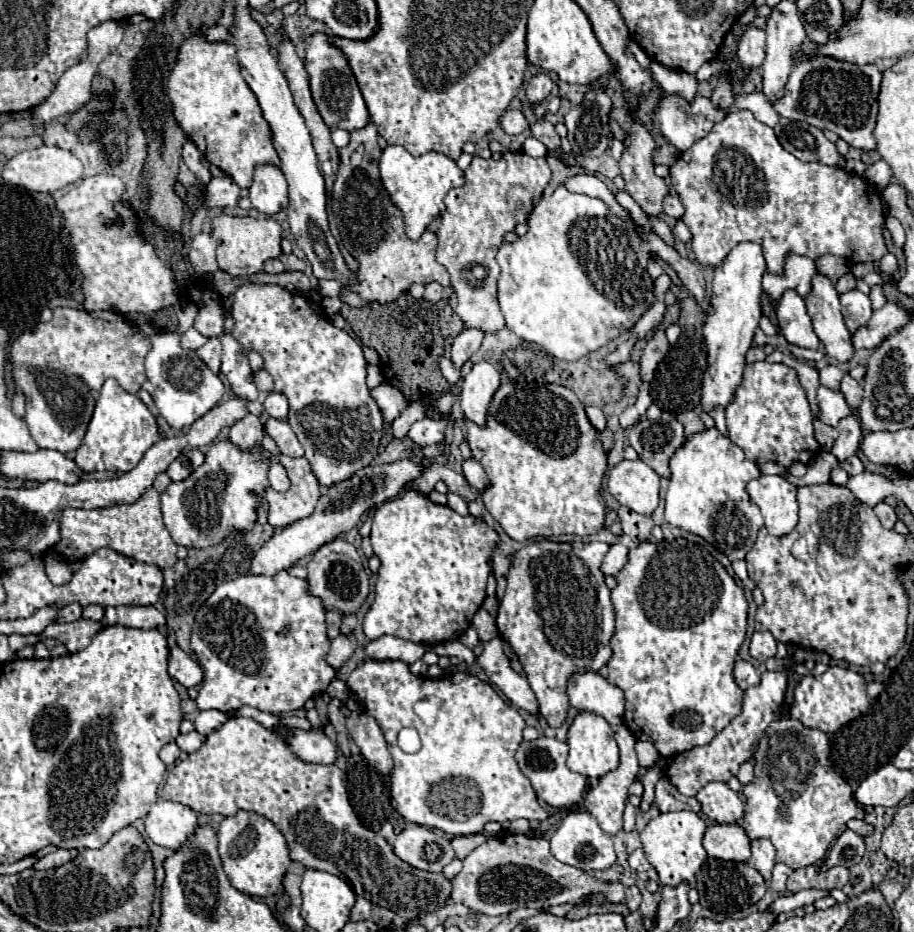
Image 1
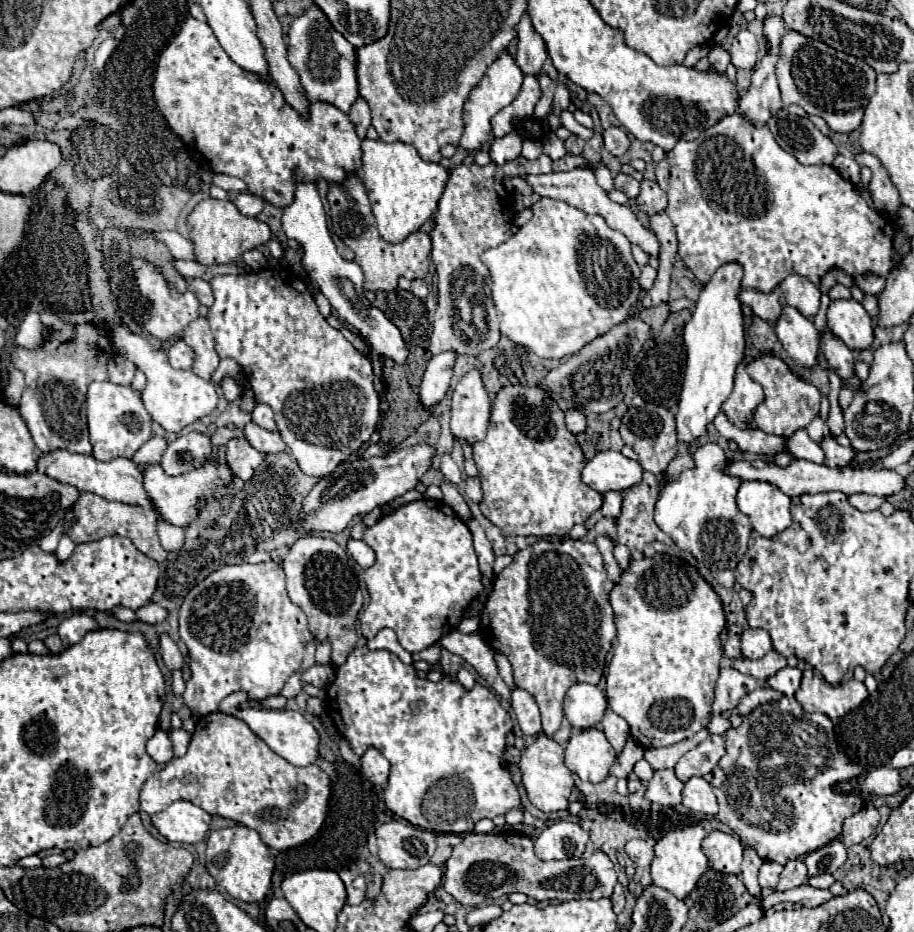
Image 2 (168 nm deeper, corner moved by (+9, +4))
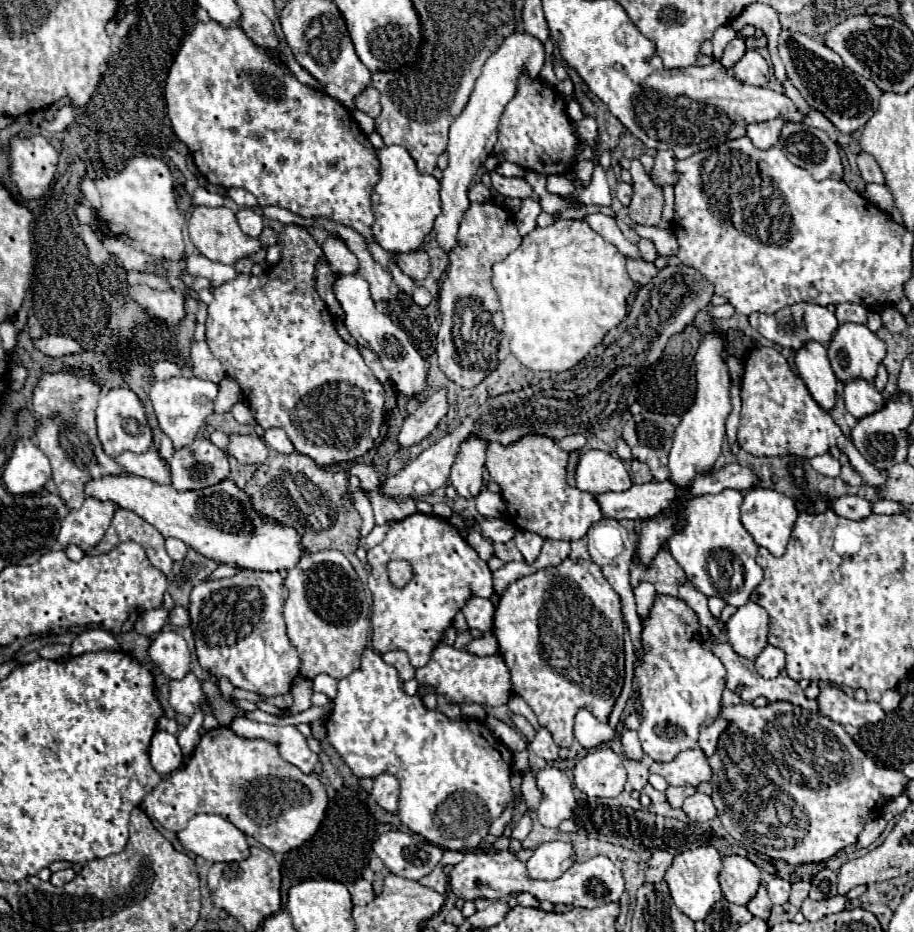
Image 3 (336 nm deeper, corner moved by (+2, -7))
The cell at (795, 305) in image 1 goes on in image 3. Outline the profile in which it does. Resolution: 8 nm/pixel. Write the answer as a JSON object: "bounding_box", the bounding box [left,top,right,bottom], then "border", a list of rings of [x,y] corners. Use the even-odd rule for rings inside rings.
{"bounding_box":[795,341,837,411],"border":[[[811,341],[797,351],[795,365],[811,397],[823,407],[823,411],[831,411],[837,401],[837,379],[827,359],[827,349],[821,343]]]}

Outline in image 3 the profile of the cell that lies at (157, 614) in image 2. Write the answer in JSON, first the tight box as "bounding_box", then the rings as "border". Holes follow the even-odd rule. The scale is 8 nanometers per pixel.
{"bounding_box":[169,607,191,627],"border":[[[173,607],[173,609],[171,609],[169,623],[177,625],[177,627],[189,627],[189,623],[191,623],[191,619],[189,619],[189,611],[187,611],[185,607]]]}

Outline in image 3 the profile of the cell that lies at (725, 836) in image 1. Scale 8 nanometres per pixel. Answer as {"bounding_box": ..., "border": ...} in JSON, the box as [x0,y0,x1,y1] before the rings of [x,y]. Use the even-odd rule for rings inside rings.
{"bounding_box":[719,855,761,905],"border":[[[729,855],[723,859],[719,883],[729,903],[747,905],[761,885],[761,869],[755,867],[747,857]]]}

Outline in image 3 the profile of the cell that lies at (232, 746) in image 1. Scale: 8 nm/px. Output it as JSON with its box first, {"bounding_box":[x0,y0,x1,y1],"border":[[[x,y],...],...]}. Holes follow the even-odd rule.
{"bounding_box":[141,727,327,853],"border":[[[217,727],[201,737],[201,743],[189,757],[185,769],[173,771],[169,777],[163,777],[161,783],[145,795],[141,807],[151,819],[157,819],[165,829],[173,833],[183,831],[183,827],[187,827],[187,821],[199,813],[221,815],[273,853],[287,853],[295,847],[301,847],[319,829],[321,821],[325,819],[327,791],[313,773],[305,775],[299,767],[281,759],[273,743],[265,739],[243,739],[229,727]]]}

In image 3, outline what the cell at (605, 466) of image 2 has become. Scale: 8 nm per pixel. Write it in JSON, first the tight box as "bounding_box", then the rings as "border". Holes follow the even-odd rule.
{"bounding_box":[575,451,631,495],"border":[[[583,451],[575,467],[575,487],[591,495],[607,491],[627,491],[631,487],[631,477],[621,459],[605,451]]]}

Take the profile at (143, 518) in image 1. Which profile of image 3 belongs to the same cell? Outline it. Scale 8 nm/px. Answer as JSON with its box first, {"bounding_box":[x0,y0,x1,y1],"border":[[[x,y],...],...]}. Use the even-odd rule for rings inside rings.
{"bounding_box":[85,509,173,575],"border":[[[117,509],[115,511],[113,521],[111,521],[107,533],[103,535],[101,543],[97,547],[85,551],[85,553],[89,553],[89,555],[107,553],[121,541],[139,543],[147,551],[147,557],[151,559],[151,565],[155,569],[159,569],[163,575],[171,573],[173,561],[165,551],[163,535],[155,527],[151,527],[145,519],[141,519],[139,515],[135,515],[133,511],[127,511],[127,509]]]}

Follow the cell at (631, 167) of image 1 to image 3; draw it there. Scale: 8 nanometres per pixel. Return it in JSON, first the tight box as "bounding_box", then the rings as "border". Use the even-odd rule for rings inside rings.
{"bounding_box":[616,182,633,207],"border":[[[619,182],[616,188],[617,199],[621,201],[621,205],[625,205],[625,207],[629,206],[629,201],[631,201],[633,189],[630,184],[626,182]]]}

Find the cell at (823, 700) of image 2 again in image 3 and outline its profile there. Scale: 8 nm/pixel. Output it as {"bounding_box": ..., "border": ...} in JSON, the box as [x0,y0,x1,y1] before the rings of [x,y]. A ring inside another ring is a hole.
{"bounding_box":[817,685,885,727],"border":[[[837,685],[823,687],[817,701],[821,705],[821,715],[825,715],[831,721],[841,723],[841,725],[863,727],[867,723],[879,723],[885,715],[879,703],[875,703],[875,701],[859,703]]]}

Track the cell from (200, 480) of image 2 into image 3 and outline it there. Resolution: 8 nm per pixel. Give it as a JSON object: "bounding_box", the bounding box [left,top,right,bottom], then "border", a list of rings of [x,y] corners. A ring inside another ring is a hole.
{"bounding_box":[115,449,171,483],"border":[[[147,449],[145,453],[133,453],[133,451],[123,451],[115,457],[115,461],[131,475],[147,477],[157,483],[171,483],[169,469],[161,463],[157,453],[153,449]]]}

